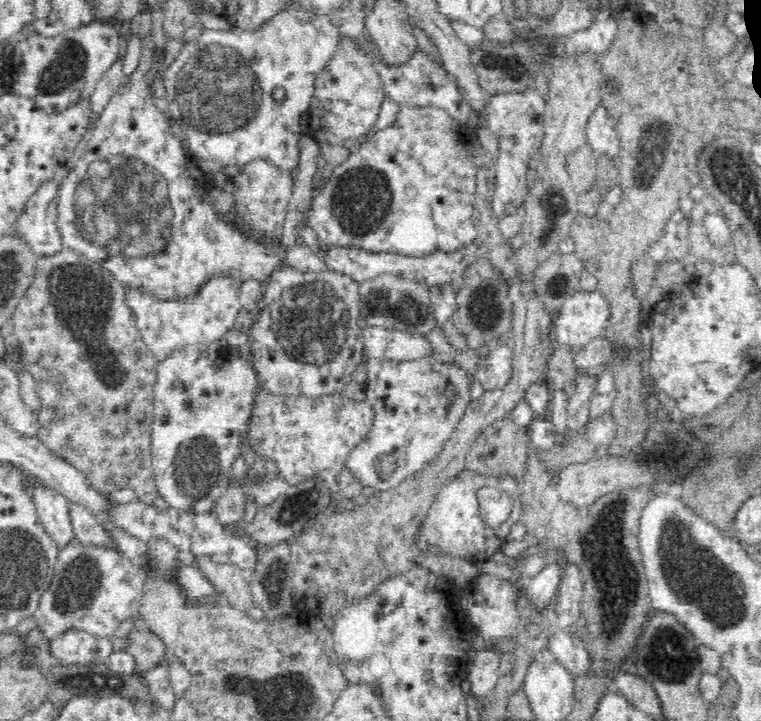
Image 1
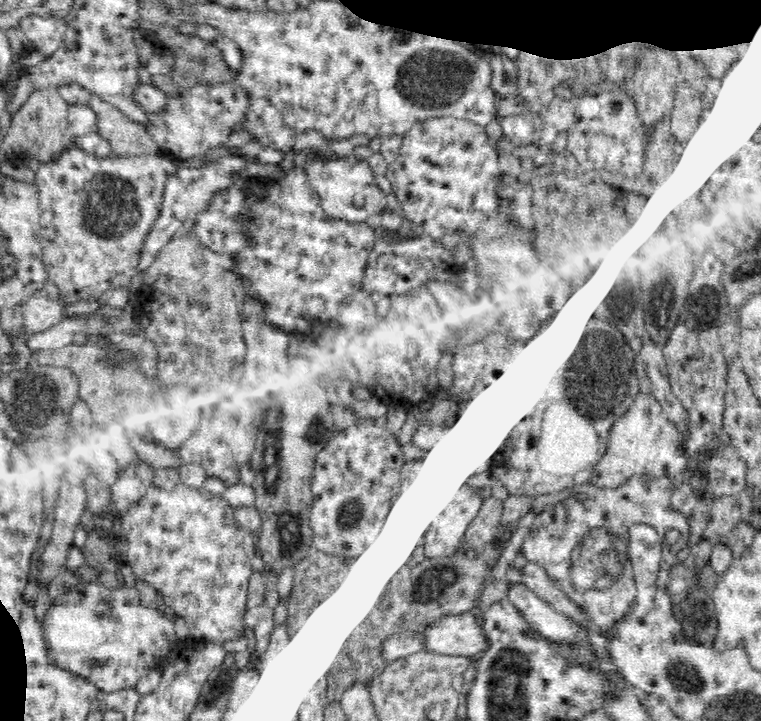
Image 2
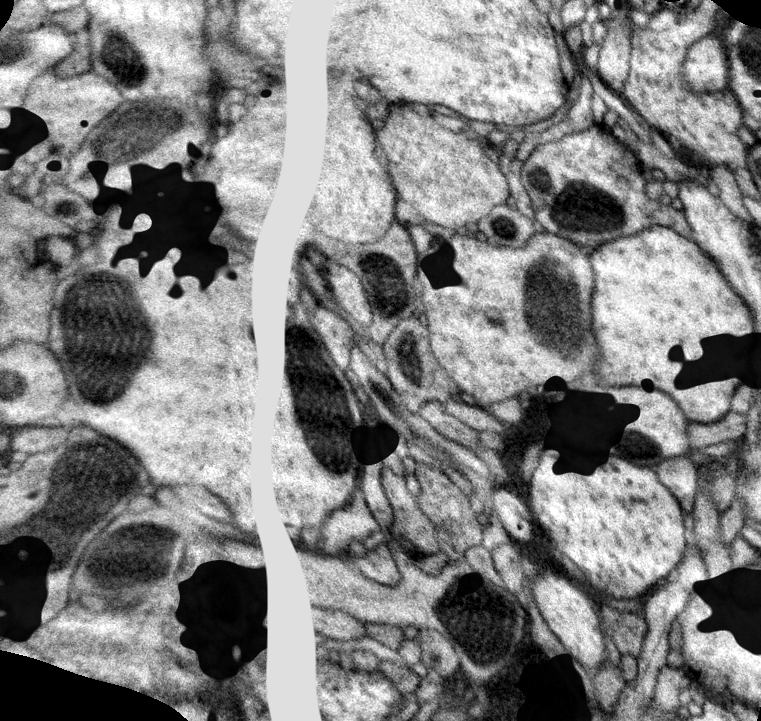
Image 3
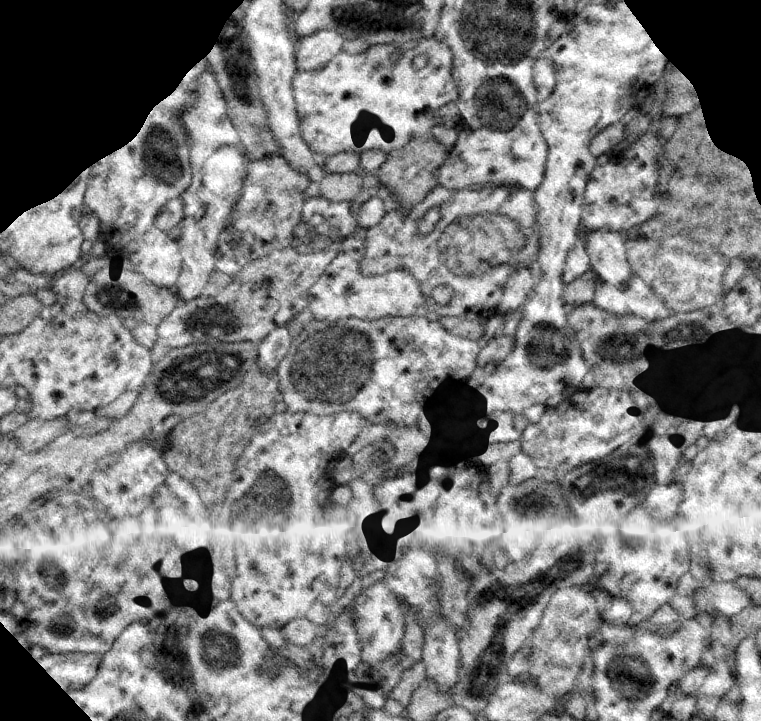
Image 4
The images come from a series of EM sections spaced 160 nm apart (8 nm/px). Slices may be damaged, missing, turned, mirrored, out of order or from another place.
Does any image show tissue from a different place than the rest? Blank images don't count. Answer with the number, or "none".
3

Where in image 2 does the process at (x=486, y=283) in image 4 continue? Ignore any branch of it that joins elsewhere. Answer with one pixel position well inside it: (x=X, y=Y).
(x=587, y=568)

